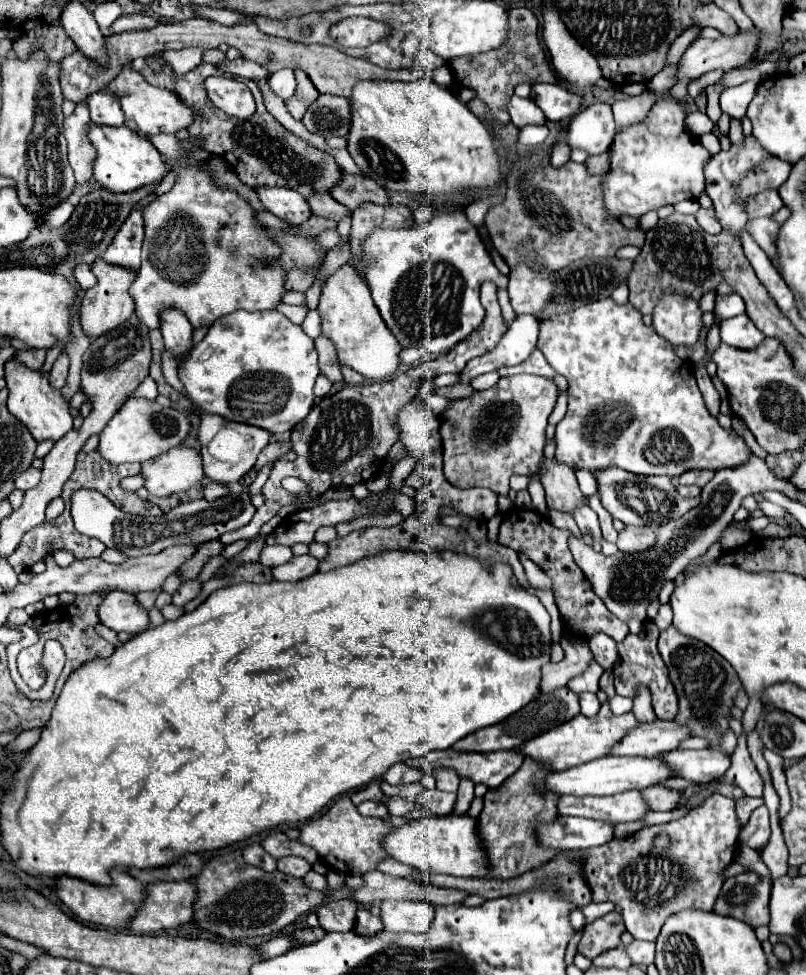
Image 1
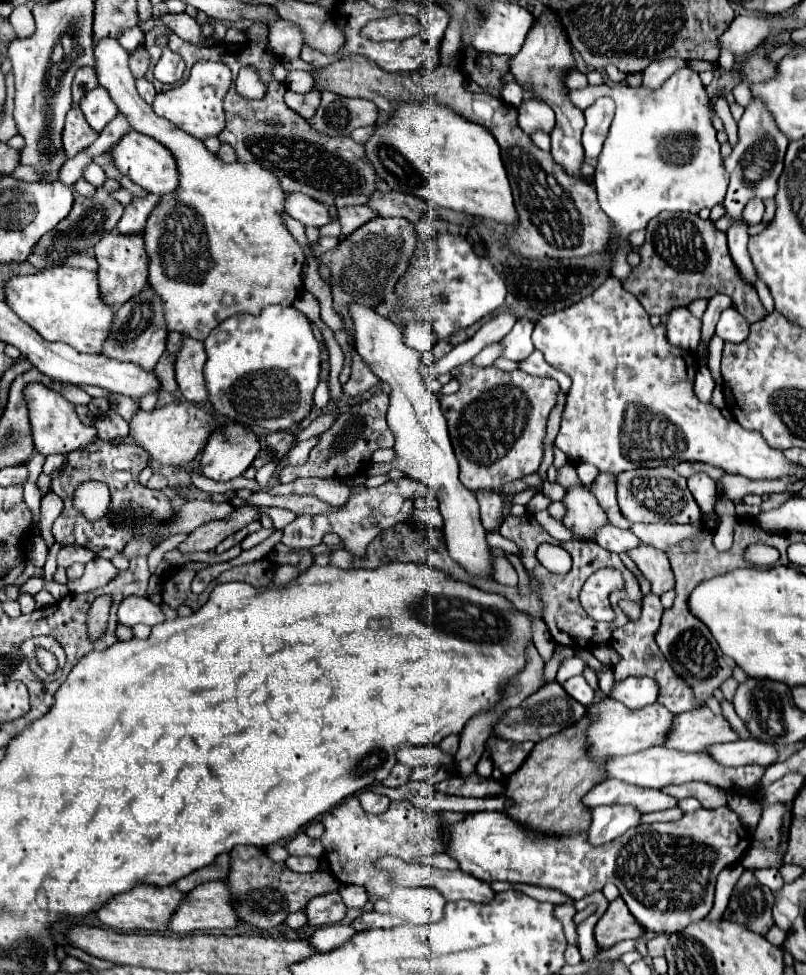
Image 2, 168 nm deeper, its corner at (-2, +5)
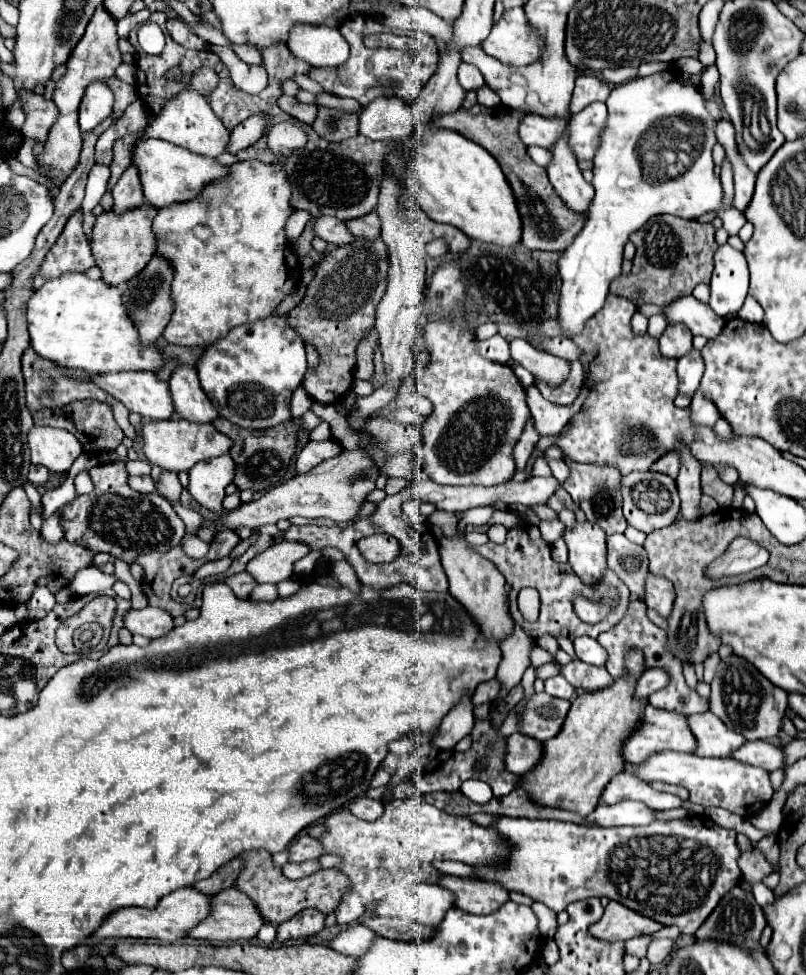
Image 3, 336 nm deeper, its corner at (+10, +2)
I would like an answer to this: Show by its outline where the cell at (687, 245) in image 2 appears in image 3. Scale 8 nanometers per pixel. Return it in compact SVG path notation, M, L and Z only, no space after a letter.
M654 216L638 232L630 236L636 246L632 272L624 280L614 280L610 292L624 296L636 306L658 304L666 306L680 296L688 296L696 284L710 282L714 262L712 256L718 248L714 240L714 226L696 220L682 220L678 216Z

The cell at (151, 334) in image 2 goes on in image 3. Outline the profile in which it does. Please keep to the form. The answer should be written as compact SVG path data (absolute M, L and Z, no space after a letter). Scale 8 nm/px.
M152 258L146 268L132 278L126 286L124 286L124 294L122 294L122 302L130 314L130 320L134 322L140 342L144 346L148 344L156 344L158 338L162 336L162 330L166 328L166 322L170 320L172 314L172 300L170 300L170 282L172 282L172 268L168 262L160 260L160 258Z

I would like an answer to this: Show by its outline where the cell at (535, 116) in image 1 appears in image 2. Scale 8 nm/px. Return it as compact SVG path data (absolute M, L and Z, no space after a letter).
M528 99L522 101L522 105L518 107L518 123L522 127L524 133L532 135L536 131L544 131L544 133L552 133L554 129L554 111L540 101Z

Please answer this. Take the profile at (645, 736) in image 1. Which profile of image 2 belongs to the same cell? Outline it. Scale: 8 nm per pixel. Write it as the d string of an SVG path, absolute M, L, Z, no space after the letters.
M700 707L674 717L666 747L696 753L706 751L710 745L730 743L736 739L738 733L730 727L726 717L714 715L708 707Z

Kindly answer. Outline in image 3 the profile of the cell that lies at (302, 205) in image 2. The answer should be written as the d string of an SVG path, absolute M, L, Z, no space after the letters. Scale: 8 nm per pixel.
M316 218L314 220L314 234L334 246L342 246L354 240L354 236L346 230L344 222L340 222L338 218Z

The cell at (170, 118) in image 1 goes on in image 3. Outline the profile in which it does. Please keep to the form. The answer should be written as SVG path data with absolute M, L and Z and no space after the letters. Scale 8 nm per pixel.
M206 66L194 70L194 74L190 76L190 84L182 92L178 92L174 98L164 102L162 110L148 124L146 136L172 142L172 144L182 146L182 148L186 148L186 150L190 150L194 154L200 154L200 156L216 158L218 154L222 154L226 144L228 144L230 132L214 116L214 112L212 112L212 108L210 108L210 104L206 100L216 86L218 86L218 74L214 70L210 70Z

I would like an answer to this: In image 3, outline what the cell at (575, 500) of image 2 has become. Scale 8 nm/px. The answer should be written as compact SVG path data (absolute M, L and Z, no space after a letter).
M586 520L576 522L564 530L564 542L568 546L568 562L584 584L594 584L606 568L606 534L604 530Z

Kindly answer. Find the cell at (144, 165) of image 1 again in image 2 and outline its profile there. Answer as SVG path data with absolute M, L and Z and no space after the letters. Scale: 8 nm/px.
M130 131L112 147L112 155L114 155L118 169L124 175L128 175L134 183L138 183L142 189L146 189L148 193L166 195L166 193L174 193L178 189L176 159L170 153L170 149L162 147L162 143L158 143L156 139L146 137L138 131Z

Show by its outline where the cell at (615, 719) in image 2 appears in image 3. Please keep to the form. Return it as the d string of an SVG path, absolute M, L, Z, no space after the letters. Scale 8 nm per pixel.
M646 704L642 720L638 722L634 732L622 744L622 756L624 756L624 762L638 764L638 762L646 760L652 752L662 752L662 750L694 752L694 748L696 748L696 738L692 736L690 728L688 728L686 716L676 714L676 712L668 712L668 710L658 710L650 704Z

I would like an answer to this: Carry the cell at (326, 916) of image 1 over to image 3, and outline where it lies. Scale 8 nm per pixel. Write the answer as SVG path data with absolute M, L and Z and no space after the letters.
M302 910L302 914L296 914L288 922L282 922L278 926L278 942L288 940L288 938L302 938L302 936L312 936L324 928L324 914L318 914L316 910Z

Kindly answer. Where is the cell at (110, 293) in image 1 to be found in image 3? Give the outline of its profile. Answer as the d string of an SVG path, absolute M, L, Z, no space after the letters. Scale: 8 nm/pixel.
M144 204L136 210L128 210L126 214L118 216L114 212L104 212L100 218L96 218L94 228L92 228L92 256L96 260L96 266L102 270L102 280L110 286L122 286L150 262L154 254L154 244L156 238L152 234L152 218L154 218L154 208Z

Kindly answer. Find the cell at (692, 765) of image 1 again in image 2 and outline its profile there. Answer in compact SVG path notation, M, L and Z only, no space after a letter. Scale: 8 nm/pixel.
M740 739L734 743L724 743L718 747L710 747L710 751L706 753L726 767L738 767L738 765L770 767L772 763L778 761L778 749L770 743L762 743L756 739Z

